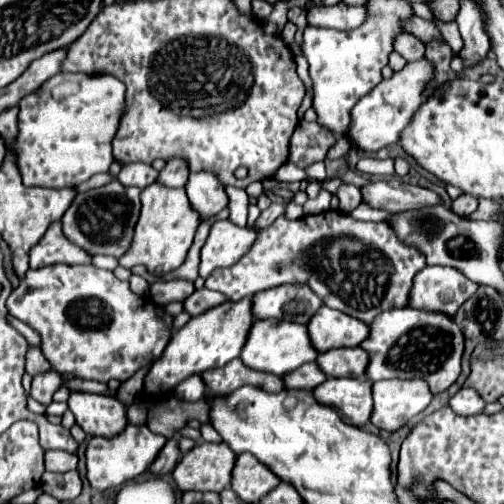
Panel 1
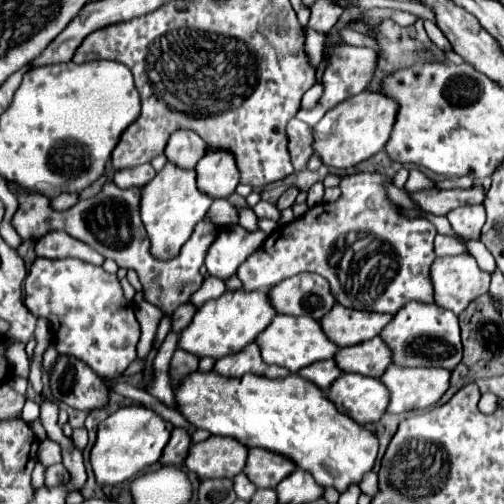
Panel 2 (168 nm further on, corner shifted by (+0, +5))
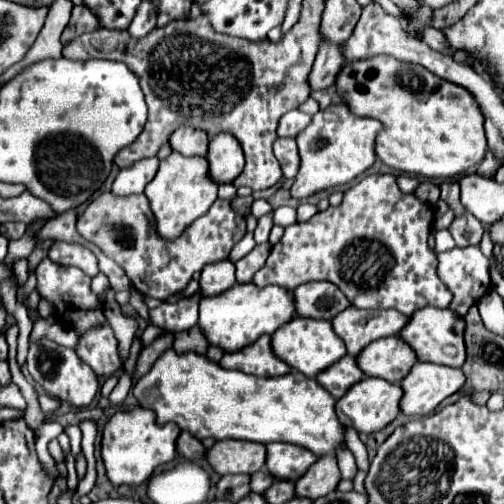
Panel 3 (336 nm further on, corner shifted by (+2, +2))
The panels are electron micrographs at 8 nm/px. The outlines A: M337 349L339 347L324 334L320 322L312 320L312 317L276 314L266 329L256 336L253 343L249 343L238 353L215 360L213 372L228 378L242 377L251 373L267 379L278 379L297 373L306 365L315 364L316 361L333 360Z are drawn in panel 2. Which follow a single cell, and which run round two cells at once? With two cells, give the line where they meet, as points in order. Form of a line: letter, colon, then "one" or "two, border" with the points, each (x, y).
A: two, border (253, 341), (261, 357), (266, 362), (284, 367), (291, 373)

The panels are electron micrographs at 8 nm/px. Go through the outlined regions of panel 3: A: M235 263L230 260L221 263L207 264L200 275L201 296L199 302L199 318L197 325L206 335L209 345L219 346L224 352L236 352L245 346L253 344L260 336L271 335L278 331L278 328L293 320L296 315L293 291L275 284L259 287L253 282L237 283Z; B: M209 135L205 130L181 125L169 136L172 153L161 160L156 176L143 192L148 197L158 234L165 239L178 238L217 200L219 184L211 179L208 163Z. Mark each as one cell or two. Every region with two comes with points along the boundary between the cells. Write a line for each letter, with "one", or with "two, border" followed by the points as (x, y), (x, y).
A: two, border (236, 284), (216, 295), (201, 298)
B: two, border (173, 151), (178, 151), (184, 155), (206, 156)

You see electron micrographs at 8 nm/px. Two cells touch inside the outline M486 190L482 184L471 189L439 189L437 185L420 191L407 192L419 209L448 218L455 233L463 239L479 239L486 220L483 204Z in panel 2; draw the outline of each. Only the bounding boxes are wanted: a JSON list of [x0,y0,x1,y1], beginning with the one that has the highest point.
[[407,184,486,216],[445,204,486,239]]

